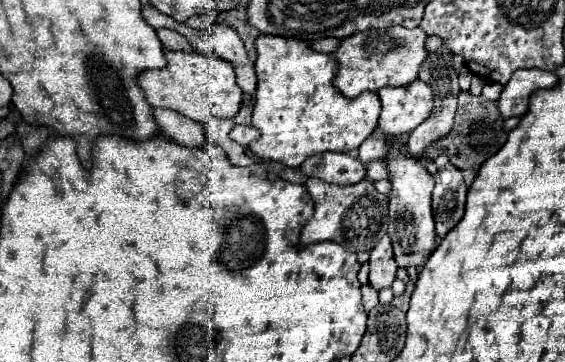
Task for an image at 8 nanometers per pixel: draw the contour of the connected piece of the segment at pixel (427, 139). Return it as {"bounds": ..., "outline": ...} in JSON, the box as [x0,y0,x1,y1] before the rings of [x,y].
{"bounds":[408,46,460,160],"outline":[[[442,46],[438,52],[432,52],[428,56],[428,62],[424,62],[424,70],[420,70],[420,80],[426,82],[432,92],[434,92],[434,108],[430,112],[430,116],[418,126],[412,130],[410,138],[408,138],[408,150],[414,158],[422,160],[426,156],[426,148],[428,146],[434,146],[442,136],[446,136],[450,130],[452,130],[452,124],[454,124],[454,116],[456,116],[456,104],[458,104],[458,94],[460,94],[460,86],[458,86],[458,76],[452,68],[452,52]]]}

